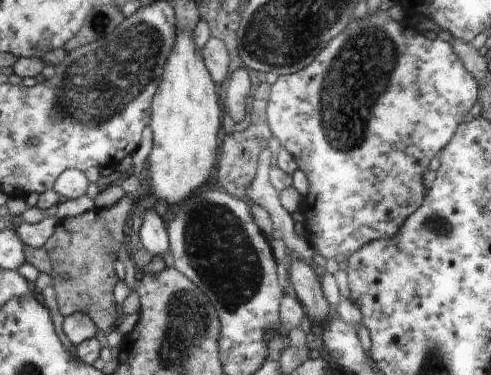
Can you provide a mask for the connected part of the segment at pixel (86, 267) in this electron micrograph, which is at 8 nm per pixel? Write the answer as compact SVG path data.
M123 195L109 209L94 208L81 215L67 217L59 221L52 237L47 239L43 249L49 255L52 269L53 291L57 296L59 311L62 316L76 312L91 313L99 321L99 331L109 333L117 324L118 303L129 295L123 280L118 280L114 266L118 259L117 251L121 249L127 225L131 225L134 204L132 198Z

